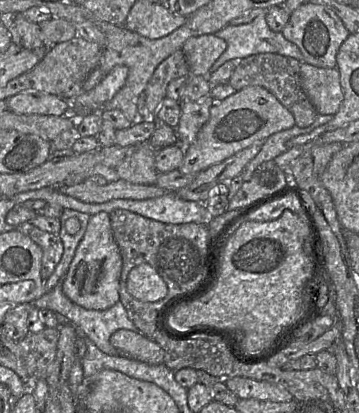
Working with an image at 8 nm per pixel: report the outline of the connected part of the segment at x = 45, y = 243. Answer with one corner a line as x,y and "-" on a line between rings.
30,221
16,227
18,231
31,238
42,249
41,276
49,278
60,262
64,247
58,234
43,231

